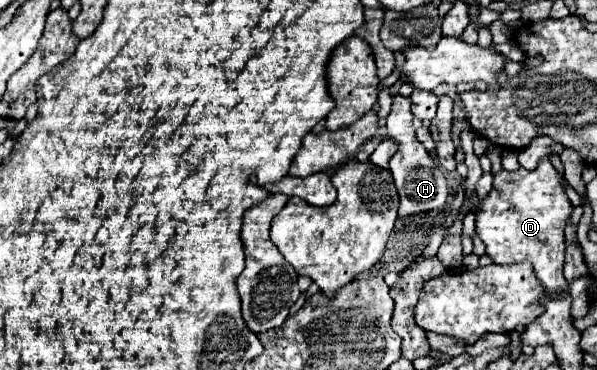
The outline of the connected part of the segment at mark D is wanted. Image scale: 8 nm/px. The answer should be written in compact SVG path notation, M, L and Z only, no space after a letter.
M542 158L538 162L538 168L528 172L524 168L518 168L516 172L500 170L494 174L492 190L490 194L480 202L480 210L476 210L476 236L486 244L486 254L498 262L498 264L510 264L514 260L528 260L532 264L532 270L536 278L542 282L544 288L548 288L550 294L566 296L566 278L562 274L564 268L564 226L572 212L572 204L564 192L562 174L558 174L548 158Z

